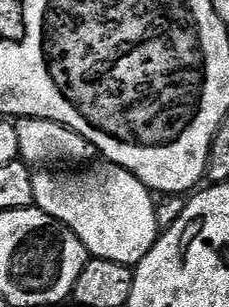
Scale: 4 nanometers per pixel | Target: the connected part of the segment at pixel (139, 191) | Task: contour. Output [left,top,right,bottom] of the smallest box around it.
[33,164,159,267]

